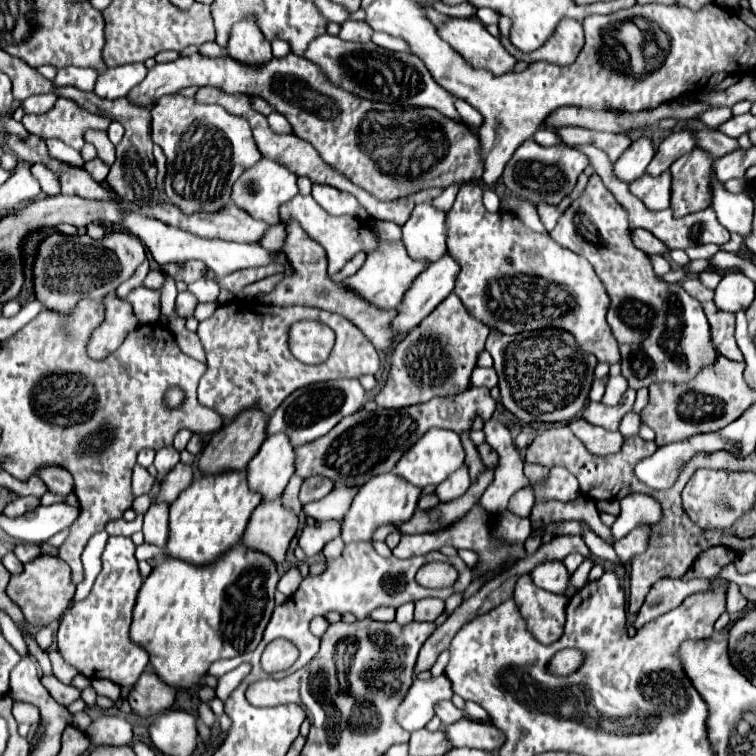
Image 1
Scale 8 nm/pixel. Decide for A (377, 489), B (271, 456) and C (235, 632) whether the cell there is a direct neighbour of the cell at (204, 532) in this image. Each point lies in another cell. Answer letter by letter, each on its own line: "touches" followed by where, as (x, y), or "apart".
A: apart
B: touches (249, 487)
C: touches (200, 565)

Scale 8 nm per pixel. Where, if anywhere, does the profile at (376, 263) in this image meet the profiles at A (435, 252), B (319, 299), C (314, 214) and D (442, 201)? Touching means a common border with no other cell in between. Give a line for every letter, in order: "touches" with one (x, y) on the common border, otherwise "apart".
A: touches (409, 255)
B: touches (364, 299)
C: touches (376, 247)
D: apart

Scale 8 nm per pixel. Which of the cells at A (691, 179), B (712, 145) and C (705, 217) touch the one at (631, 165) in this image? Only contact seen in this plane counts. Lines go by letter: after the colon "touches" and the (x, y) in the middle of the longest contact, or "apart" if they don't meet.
A: apart
B: apart
C: touches (615, 175)

